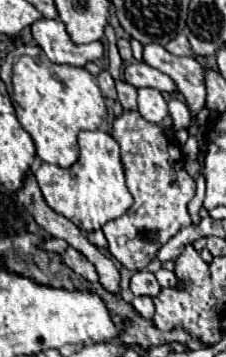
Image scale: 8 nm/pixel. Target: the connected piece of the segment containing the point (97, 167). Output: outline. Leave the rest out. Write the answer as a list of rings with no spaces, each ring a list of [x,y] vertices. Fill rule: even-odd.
[[[82,130],[78,134],[80,158],[70,168],[42,164],[36,170],[38,186],[46,204],[74,222],[80,230],[100,230],[108,220],[122,216],[132,206],[132,194],[126,186],[126,170],[120,158],[118,142],[104,130]]]

